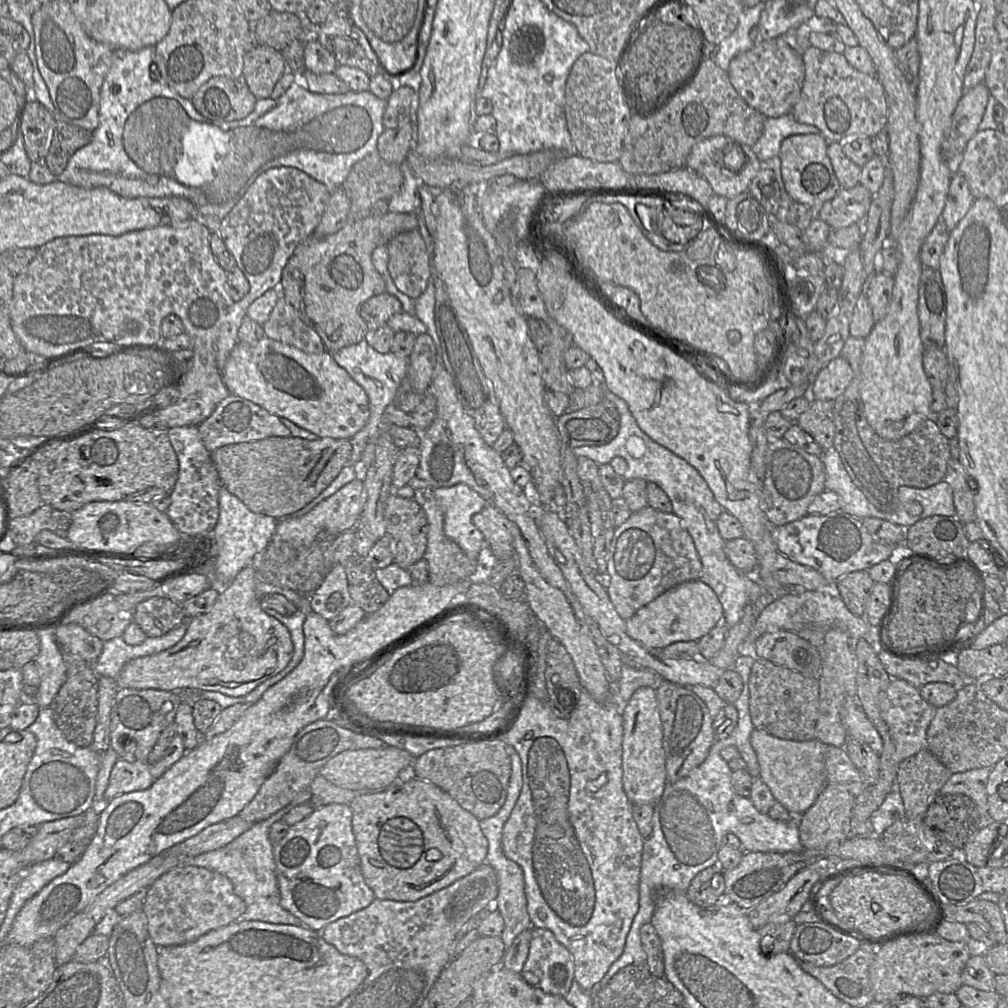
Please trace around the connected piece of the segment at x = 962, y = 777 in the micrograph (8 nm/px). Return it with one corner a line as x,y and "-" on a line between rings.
982,767
953,773
942,786
939,794
967,795
978,805
979,811
987,815
987,782
990,772
990,767

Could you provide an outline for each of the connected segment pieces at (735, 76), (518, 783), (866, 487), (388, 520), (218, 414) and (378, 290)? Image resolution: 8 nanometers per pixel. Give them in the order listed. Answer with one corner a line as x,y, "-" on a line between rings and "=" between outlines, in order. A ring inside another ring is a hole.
788,35
754,42
754,46
737,56
729,65
729,79
735,90
753,108
766,117
779,117
791,112
798,101
804,82
803,58
=
507,744
505,745
505,749
510,757
512,765
512,774
509,781
506,801
494,816
480,820
479,824
484,836
488,840
488,853
485,863
492,866
496,870
498,876
498,895
496,900
496,909
493,911
498,911
502,916
505,926
500,937
504,942
505,947
511,947
514,939
522,931
535,927
532,925
527,910
523,871
516,862
505,856
502,849
502,830
516,804
523,784
522,764
518,753
514,748
=
850,336
841,351
840,356
844,357
850,364
854,378
844,393
834,401
833,414
835,422
835,435
833,446
838,452
841,462
850,476
852,482
862,491
868,501
882,512
893,512
900,503
898,488
910,486
925,489
944,480
947,465
952,458
949,439
945,437
935,420
925,420
916,430
903,438
892,441
879,436
867,421
864,406
859,394
859,383
861,380
861,358
865,345
865,338
=
392,493
384,508
386,535
392,540
394,562
403,569
424,558
427,549
428,520
421,505
=
230,394
223,399
214,412
198,425
199,435
205,448
212,452
220,447
244,442
253,442
270,437
290,437
289,429
280,418
260,406
=
387,212
348,222
337,232
323,238
310,236
294,249
283,268
279,291
300,319
319,335
327,352
333,353
365,338
370,328
360,316
359,308
369,298
386,292
385,281
372,264
372,252
376,247
386,245
396,235
416,229
417,226
417,218
413,213

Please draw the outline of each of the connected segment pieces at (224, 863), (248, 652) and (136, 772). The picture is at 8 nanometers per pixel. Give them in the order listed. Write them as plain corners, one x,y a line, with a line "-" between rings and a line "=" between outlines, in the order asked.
289,803
267,819
252,824
251,828
227,845
185,858
182,864
206,868
226,876
232,882
235,893
246,904
246,910
240,919
301,926
301,920
280,905
273,844
268,837
270,827
280,821
292,809
293,805
=
253,566
243,568
231,585
219,594
208,612
187,620
185,635
176,645
157,654
127,662
115,678
118,687
167,691
206,690
238,697
250,693
262,682
283,670
293,654
291,635
280,621
262,610
255,584
256,571
=
176,734
163,756
154,763
148,761
130,762
119,758
112,768
108,786
104,792
104,801
110,801
115,796
142,791
149,788
175,762
187,752
182,738

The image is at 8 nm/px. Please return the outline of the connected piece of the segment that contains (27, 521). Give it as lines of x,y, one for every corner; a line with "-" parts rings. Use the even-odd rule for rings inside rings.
43,504
28,516
12,518
8,535
16,546
32,544
43,530
67,538
70,523
71,514

